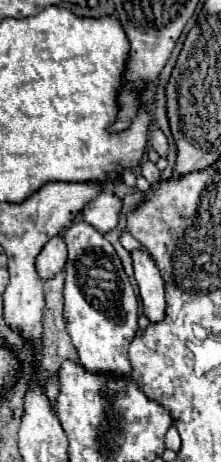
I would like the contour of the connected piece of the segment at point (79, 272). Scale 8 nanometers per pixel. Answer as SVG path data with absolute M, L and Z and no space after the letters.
M77 221L65 231L65 243L69 251L69 259L65 265L65 323L71 335L73 345L77 347L81 365L97 375L115 375L127 377L131 373L129 363L129 345L137 331L137 297L133 287L121 267L121 261L113 249L113 245L89 223Z

